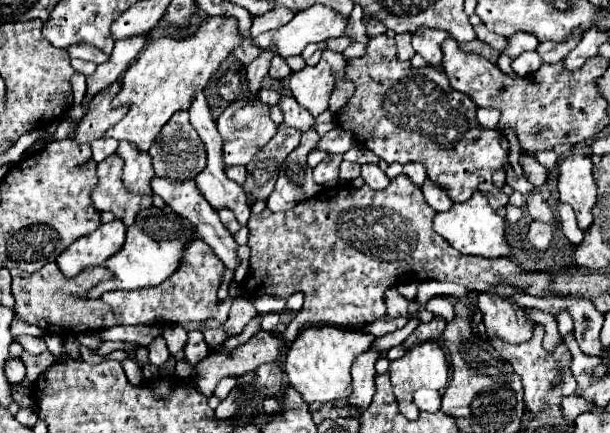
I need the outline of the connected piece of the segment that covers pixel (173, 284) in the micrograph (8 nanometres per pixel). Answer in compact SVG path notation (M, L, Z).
M192 241L186 251L182 265L178 273L168 277L158 287L148 289L136 289L136 291L108 291L102 295L102 299L112 305L114 317L124 325L136 325L144 321L172 321L186 331L198 329L204 331L204 321L212 315L212 311L218 309L218 297L216 291L220 287L224 267L222 261L218 261L218 255L204 243L204 241Z

